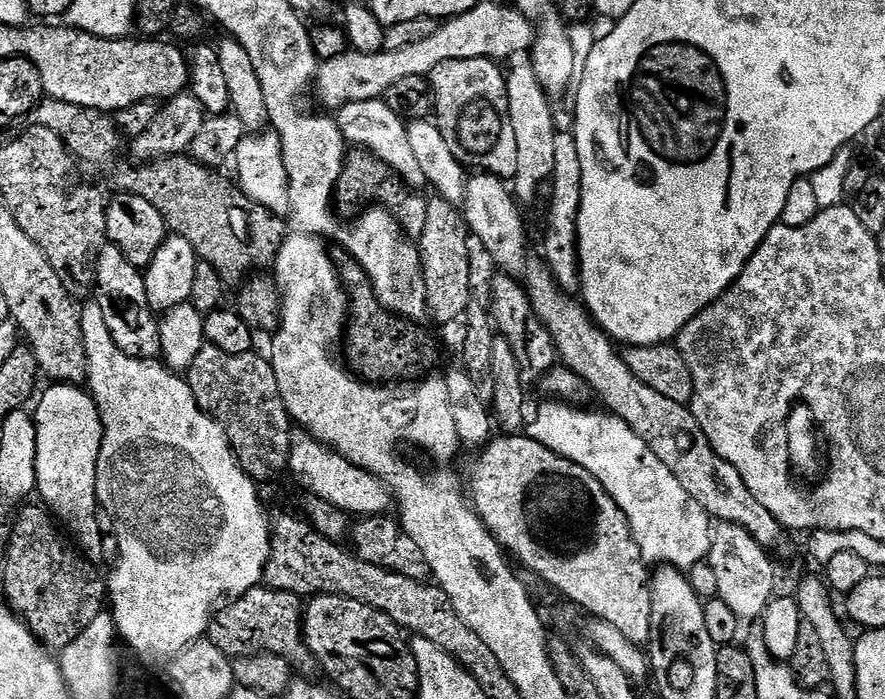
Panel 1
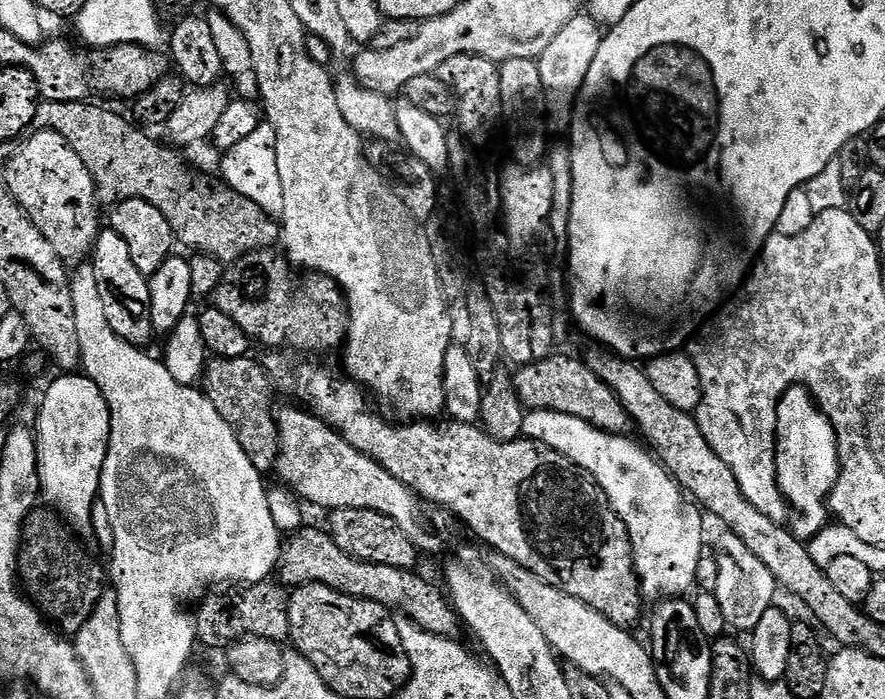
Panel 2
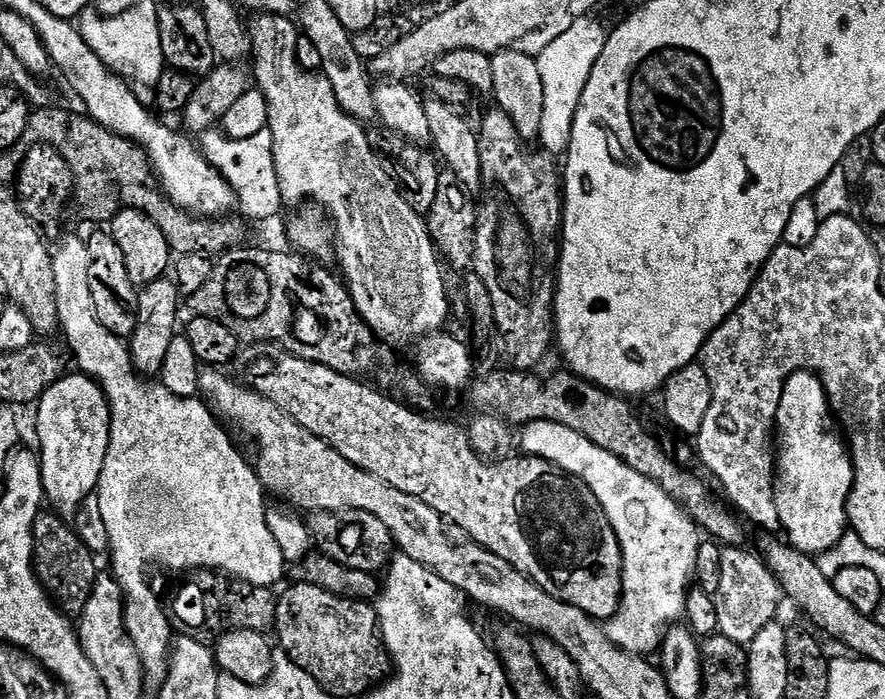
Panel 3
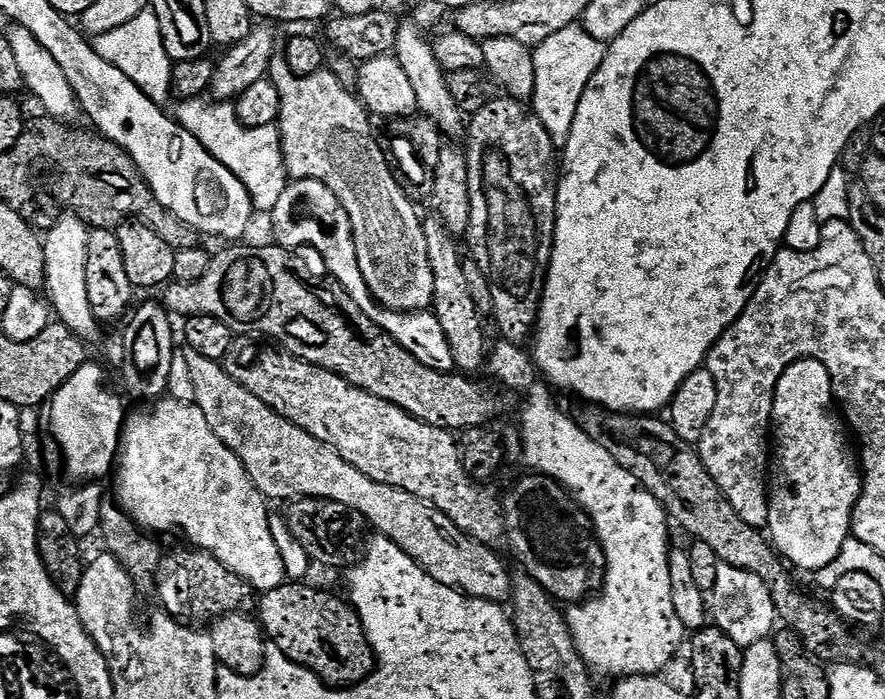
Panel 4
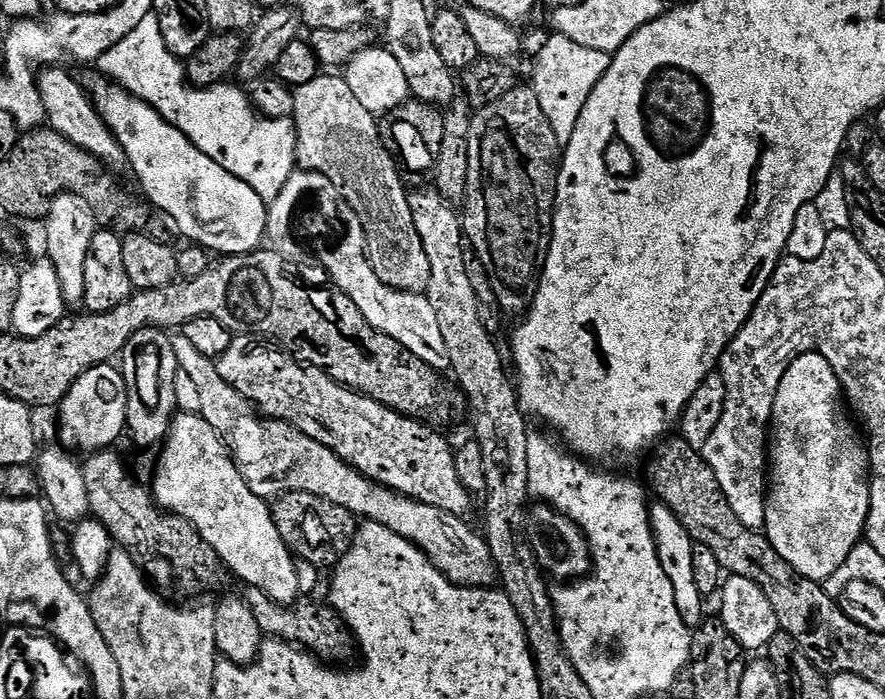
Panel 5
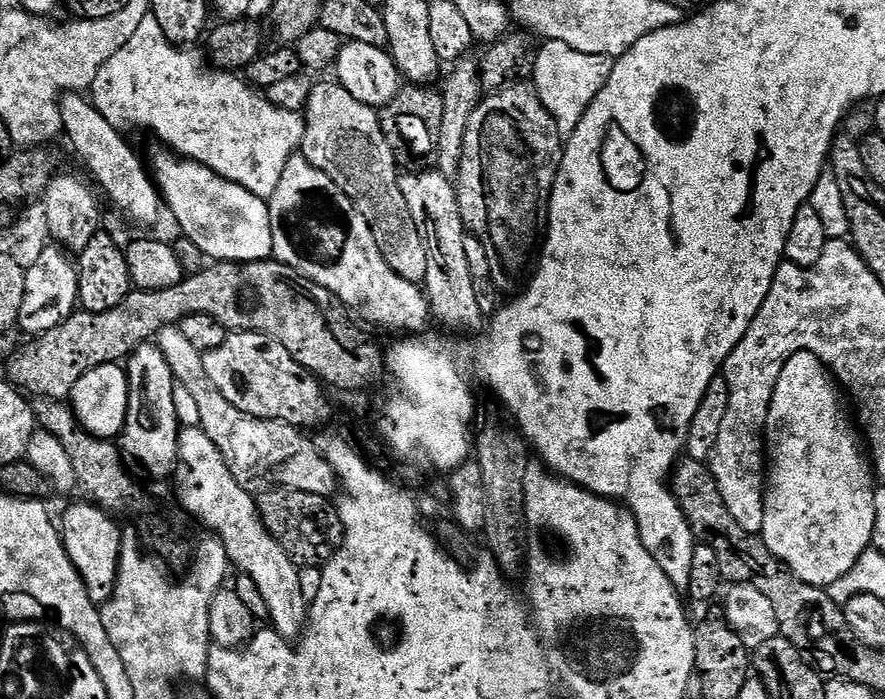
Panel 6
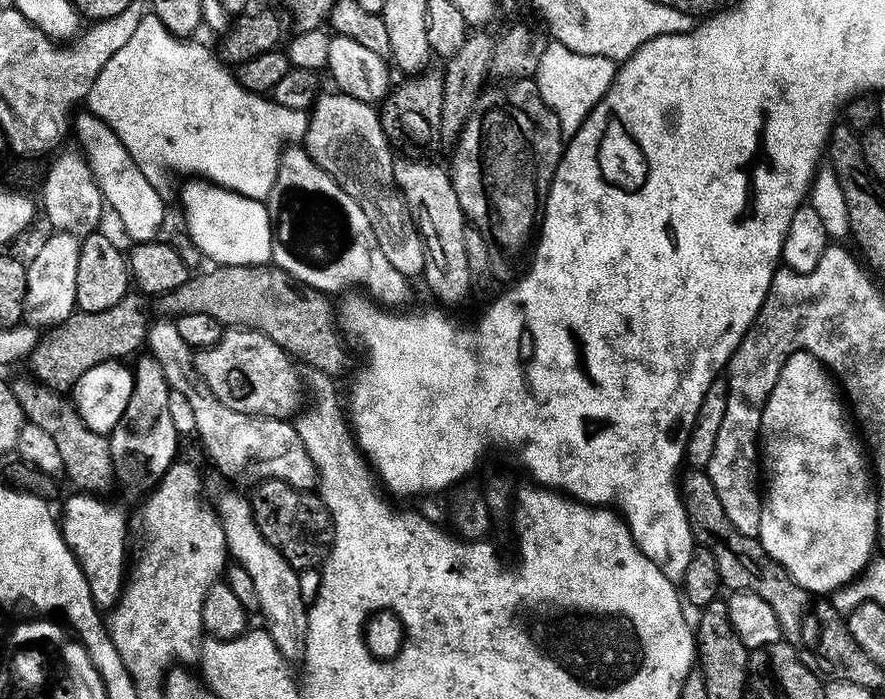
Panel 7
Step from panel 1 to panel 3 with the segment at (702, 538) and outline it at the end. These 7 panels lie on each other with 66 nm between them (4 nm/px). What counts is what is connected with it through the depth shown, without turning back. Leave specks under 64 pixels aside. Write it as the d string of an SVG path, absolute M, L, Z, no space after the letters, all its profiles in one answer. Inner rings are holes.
M535 420L523 425L518 432L518 444L527 455L542 458L575 476L598 498L618 538L623 558L620 606L605 623L605 633L624 652L643 656L655 653L663 645L667 629L683 617L688 580L690 584L702 543L700 529L668 497L666 490L638 474L638 470L630 470L626 462L602 450L602 446L594 446L594 442L558 422Z

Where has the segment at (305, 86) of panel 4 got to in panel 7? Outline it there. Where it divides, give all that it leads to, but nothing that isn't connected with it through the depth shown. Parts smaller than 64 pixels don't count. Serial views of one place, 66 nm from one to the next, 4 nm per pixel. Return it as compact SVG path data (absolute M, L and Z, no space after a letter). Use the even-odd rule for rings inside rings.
M321 95L311 109L306 137L308 153L316 165L326 170L326 174L330 174L330 178L334 178L334 182L338 182L338 186L366 210L366 218L370 218L370 226L374 226L374 234L378 234L378 246L394 270L409 278L423 277L420 248L424 240L396 184L394 148L384 133L381 113L373 105L364 104L352 96L335 95Z

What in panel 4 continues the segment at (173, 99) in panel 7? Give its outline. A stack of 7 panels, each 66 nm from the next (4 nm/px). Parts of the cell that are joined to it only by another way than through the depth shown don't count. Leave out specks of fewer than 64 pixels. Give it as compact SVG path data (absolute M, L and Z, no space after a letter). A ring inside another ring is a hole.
M150 10L138 14L126 26L118 26L118 30L110 30L106 34L95 37L94 47L106 62L118 66L130 82L153 100L155 104L167 105L168 96L173 95L172 90L172 66L173 60L168 57L162 46L162 34L158 30L158 18ZM207 99L186 100L177 103L175 119L179 120L180 125L222 166L226 166L246 186L250 194L252 203L257 213L271 214L276 209L282 194L288 188L290 177L288 171L284 169L284 155L280 145L280 130L276 124L248 128L239 120L236 113L235 103L232 102L211 102L207 104Z

